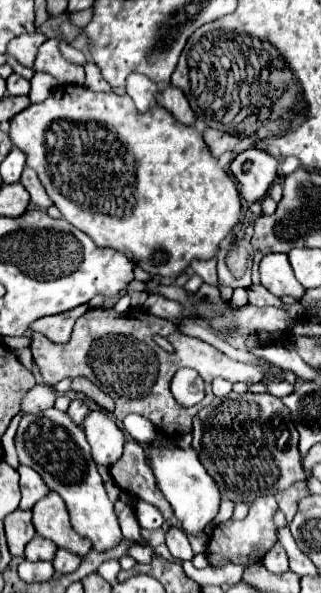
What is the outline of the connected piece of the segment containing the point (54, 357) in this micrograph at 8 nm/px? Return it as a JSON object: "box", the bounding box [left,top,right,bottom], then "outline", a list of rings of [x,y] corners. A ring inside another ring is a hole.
{"box":[29,308,271,438],"outline":[[[89,308],[75,322],[75,330],[69,344],[53,344],[43,334],[31,334],[29,348],[47,386],[53,386],[65,378],[87,378],[95,386],[99,386],[99,390],[113,398],[115,420],[121,422],[127,414],[141,414],[147,420],[151,420],[161,434],[167,434],[169,438],[179,438],[181,434],[191,432],[193,416],[203,406],[211,404],[211,382],[215,376],[229,376],[231,382],[245,384],[257,384],[271,376],[269,368],[261,364],[235,362],[211,344],[179,332],[171,320],[157,318],[149,312],[145,312],[141,318],[125,318],[117,314],[113,308]],[[155,334],[167,338],[175,346],[175,352],[169,354],[161,350],[153,340]],[[179,368],[193,368],[205,380],[203,402],[187,410],[183,410],[183,406],[179,406],[179,402],[171,394],[171,378]]]}

